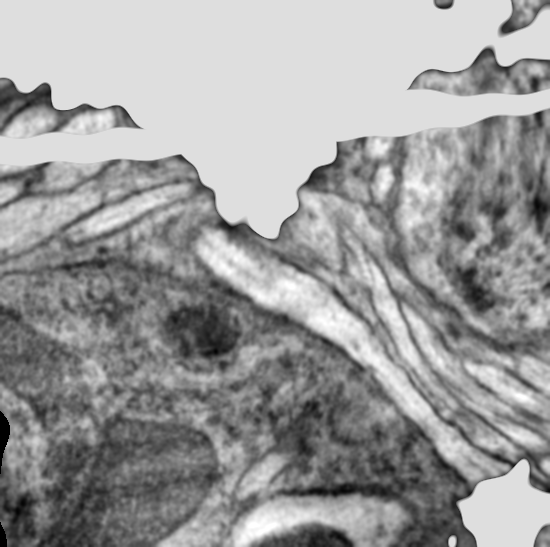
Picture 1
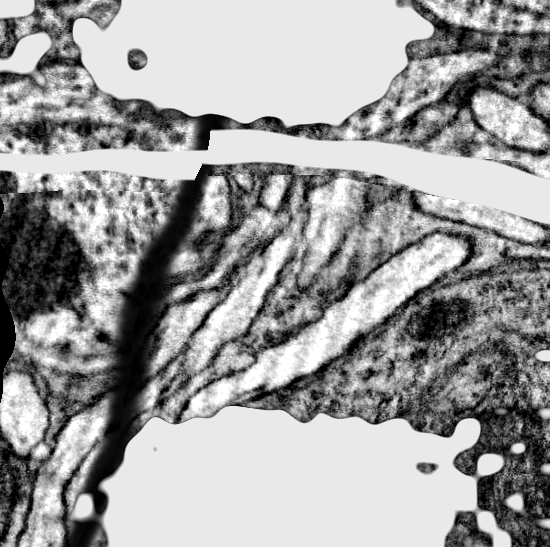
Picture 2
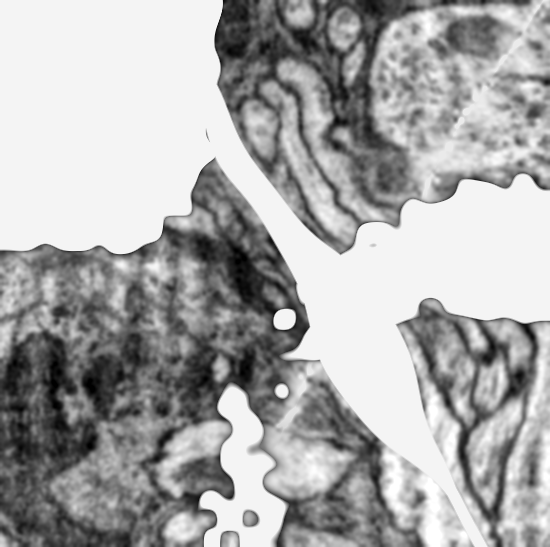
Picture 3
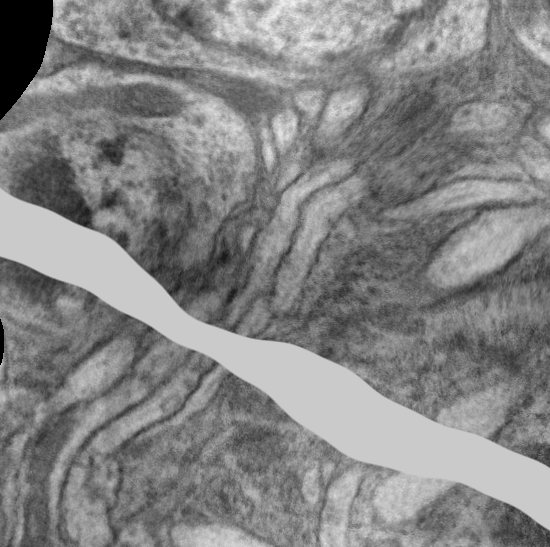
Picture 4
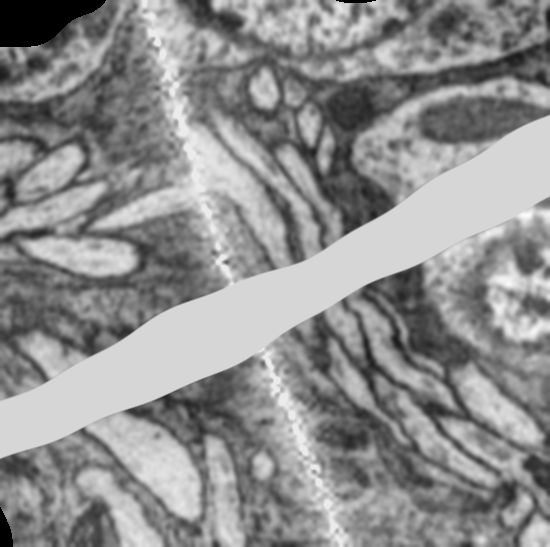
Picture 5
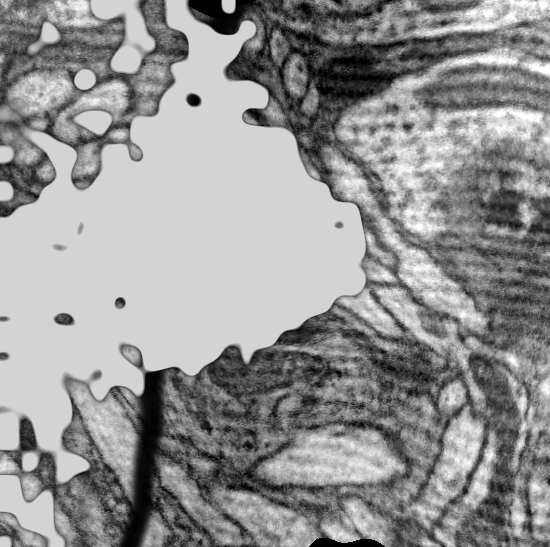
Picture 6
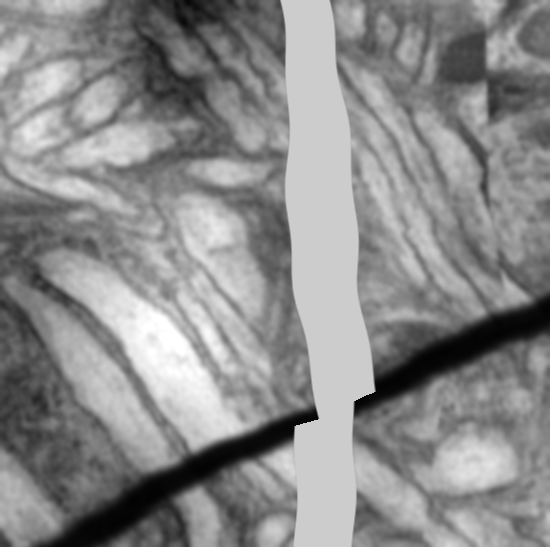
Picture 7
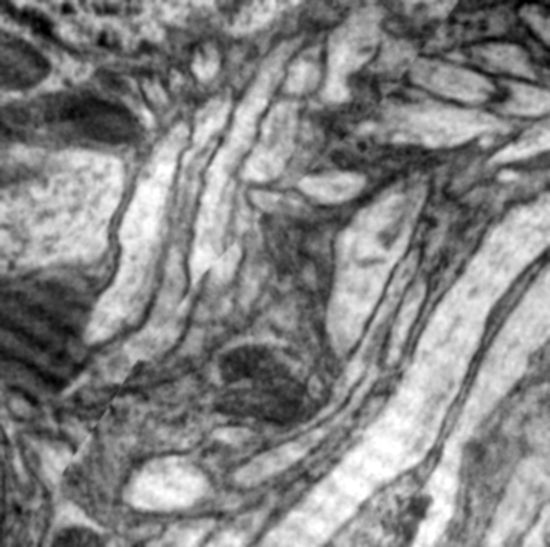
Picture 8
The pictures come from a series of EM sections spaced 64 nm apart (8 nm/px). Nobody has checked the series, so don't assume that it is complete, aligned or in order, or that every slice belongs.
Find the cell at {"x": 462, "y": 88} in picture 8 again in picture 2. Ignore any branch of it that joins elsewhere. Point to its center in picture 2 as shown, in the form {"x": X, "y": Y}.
{"x": 511, "y": 122}

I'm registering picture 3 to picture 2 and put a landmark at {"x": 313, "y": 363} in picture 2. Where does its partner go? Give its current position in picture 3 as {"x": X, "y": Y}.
{"x": 246, "y": 289}

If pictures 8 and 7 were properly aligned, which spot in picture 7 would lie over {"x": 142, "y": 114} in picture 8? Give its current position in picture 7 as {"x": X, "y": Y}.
{"x": 435, "y": 55}

